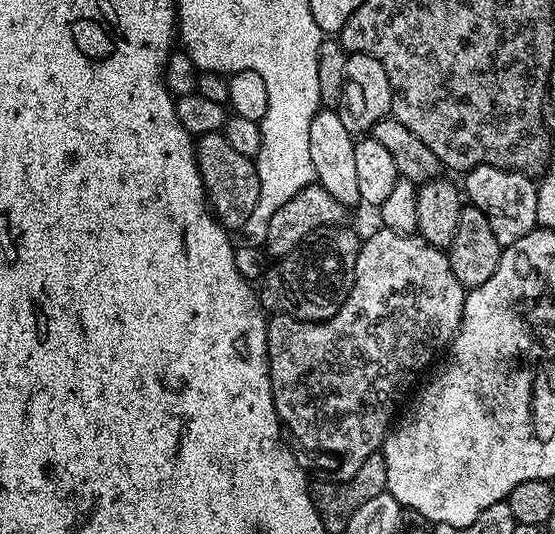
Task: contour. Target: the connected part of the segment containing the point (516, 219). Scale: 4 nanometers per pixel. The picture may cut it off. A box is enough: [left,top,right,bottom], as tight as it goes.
[464,164,539,246]

